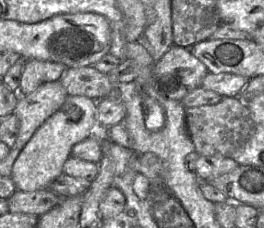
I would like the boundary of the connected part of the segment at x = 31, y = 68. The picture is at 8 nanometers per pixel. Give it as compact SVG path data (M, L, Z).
M27 60L20 77L17 93L20 96L28 95L48 82L60 81L66 70L67 68L61 63Z

